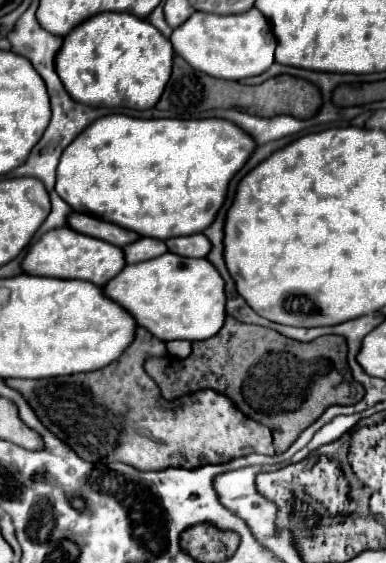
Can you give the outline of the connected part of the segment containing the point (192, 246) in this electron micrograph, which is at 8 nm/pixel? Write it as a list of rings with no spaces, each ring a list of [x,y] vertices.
[[[191,234],[185,238],[169,238],[165,244],[169,252],[189,256],[189,258],[205,258],[211,250],[211,244],[203,234]]]

